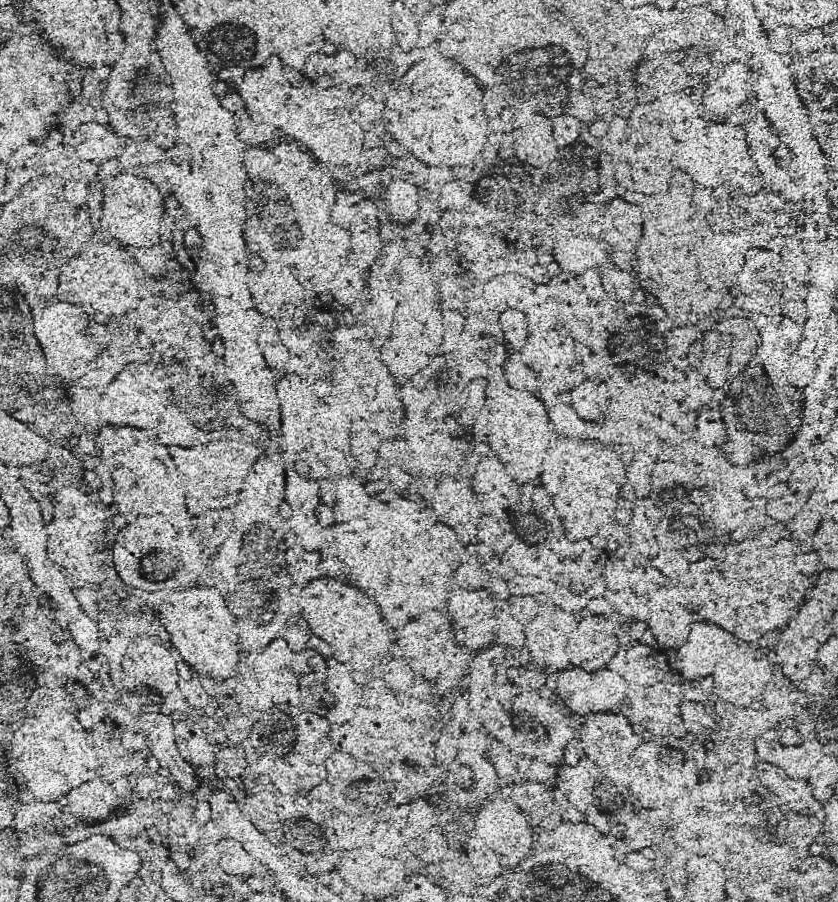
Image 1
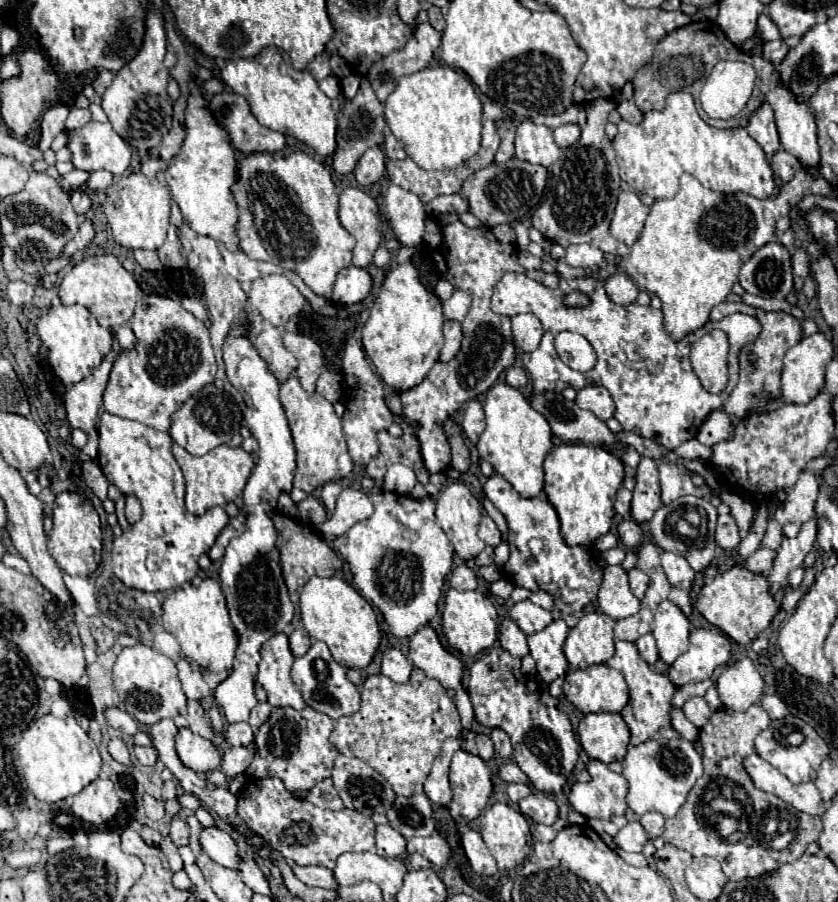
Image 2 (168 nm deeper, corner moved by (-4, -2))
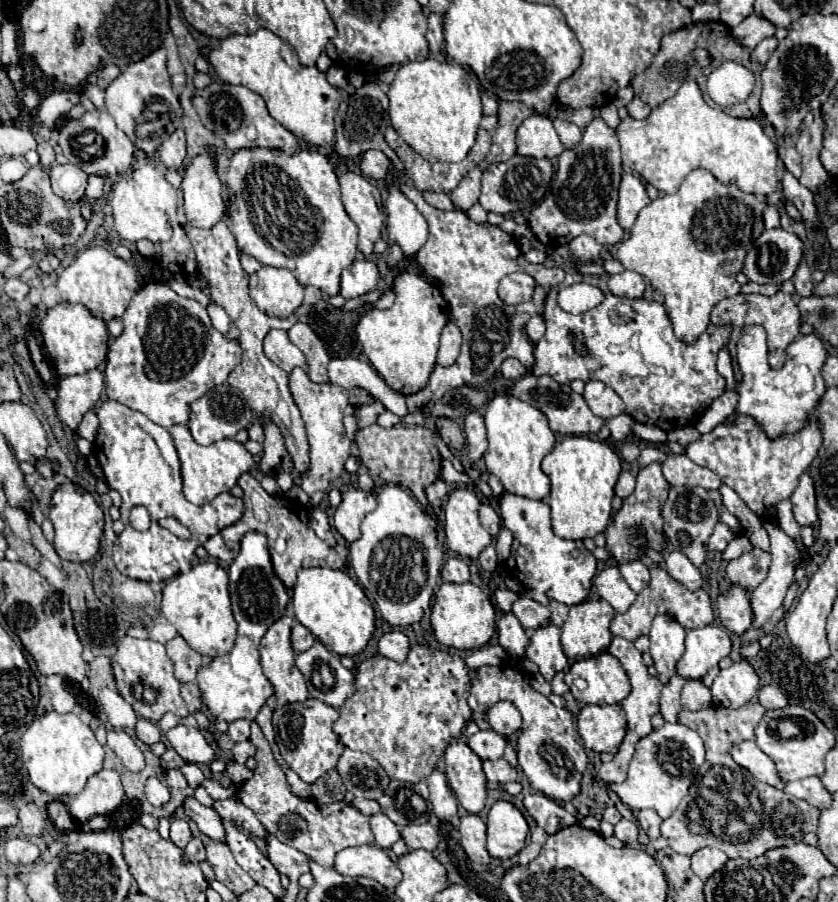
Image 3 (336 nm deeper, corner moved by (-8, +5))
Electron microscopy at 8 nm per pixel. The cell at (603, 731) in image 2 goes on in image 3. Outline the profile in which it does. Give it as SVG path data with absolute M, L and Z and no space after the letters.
M587 704L577 716L577 730L585 748L593 752L617 752L627 730L625 712L619 704Z

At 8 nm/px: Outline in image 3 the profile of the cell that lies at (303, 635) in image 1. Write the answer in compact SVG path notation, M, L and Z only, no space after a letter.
M295 624L293 632L291 632L291 642L293 642L293 650L297 654L301 654L301 652L305 652L305 650L309 650L313 646L315 636L303 624Z

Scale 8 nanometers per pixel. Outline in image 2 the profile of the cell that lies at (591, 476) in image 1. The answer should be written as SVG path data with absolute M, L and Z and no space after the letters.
M559 445L549 451L543 463L545 495L559 515L561 537L567 545L589 547L597 537L609 533L615 511L613 499L623 483L623 463L603 447Z

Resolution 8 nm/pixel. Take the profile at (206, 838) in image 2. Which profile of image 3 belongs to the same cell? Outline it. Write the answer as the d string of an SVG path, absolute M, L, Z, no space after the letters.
M187 798L183 802L183 808L185 808L185 814L197 822L199 830L209 836L211 840L221 840L221 842L227 842L227 836L225 836L225 828L223 828L223 822L219 818L219 814L213 810L213 808L207 808L207 806L201 806L195 798Z

